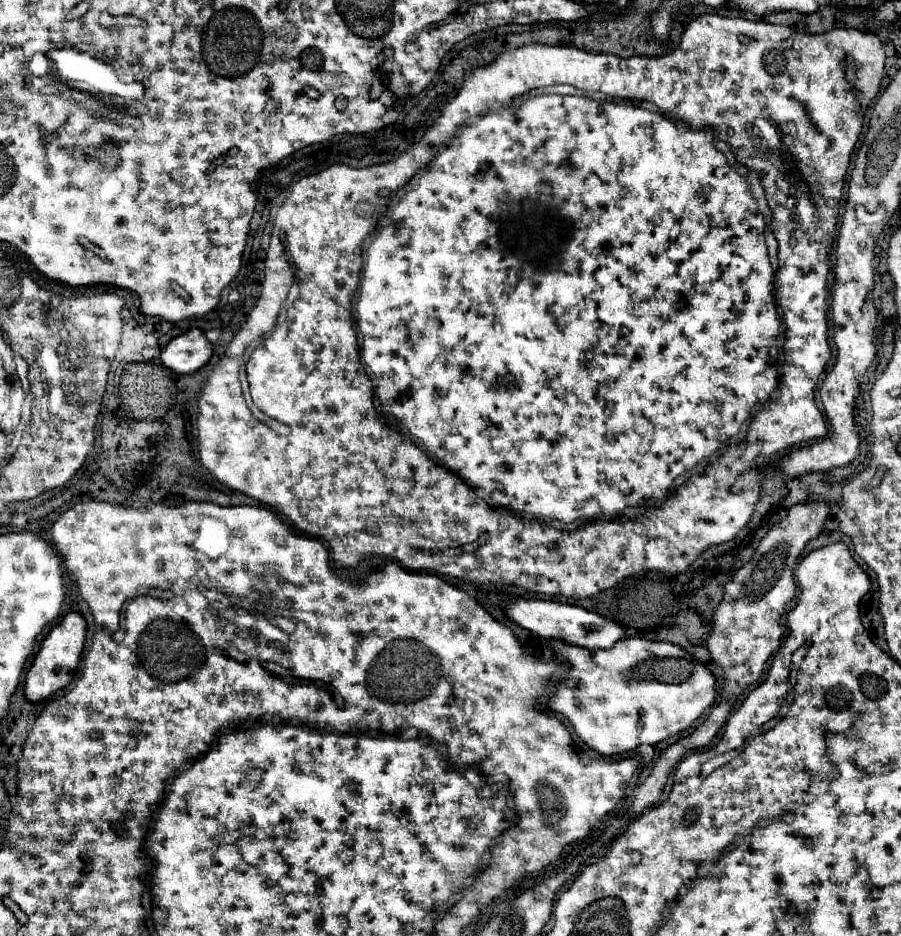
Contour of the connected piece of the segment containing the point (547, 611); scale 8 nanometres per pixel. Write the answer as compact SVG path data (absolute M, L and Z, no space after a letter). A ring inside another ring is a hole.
M510 599L506 613L520 627L528 629L530 633L534 633L542 639L556 639L556 641L586 647L586 649L610 649L616 641L626 637L624 627L618 625L616 621L602 617L598 613L586 611L586 609L576 607L576 605L542 601L542 599Z

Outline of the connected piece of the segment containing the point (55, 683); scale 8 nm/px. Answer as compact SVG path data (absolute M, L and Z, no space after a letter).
M68 613L62 619L62 623L58 623L48 633L48 637L42 641L42 647L40 647L32 667L26 673L24 691L26 691L28 701L36 703L36 701L48 699L52 693L56 693L58 689L66 687L72 681L74 671L76 671L78 661L80 661L80 655L82 655L82 649L84 649L84 639L86 639L86 621L80 613Z

